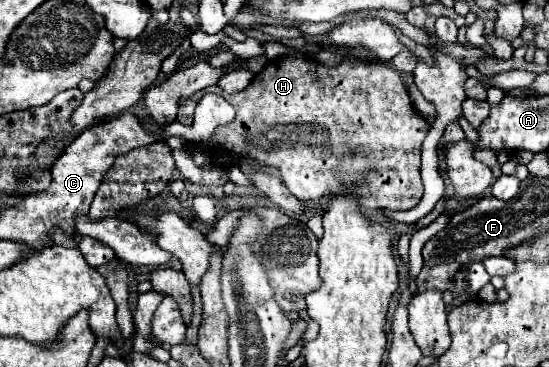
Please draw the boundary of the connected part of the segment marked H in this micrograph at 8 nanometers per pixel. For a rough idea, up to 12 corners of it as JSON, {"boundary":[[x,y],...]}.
{"boundary":[[346,56],[270,60],[212,166],[248,154],[312,202],[356,186],[366,210],[424,192],[430,126],[400,72]]}

